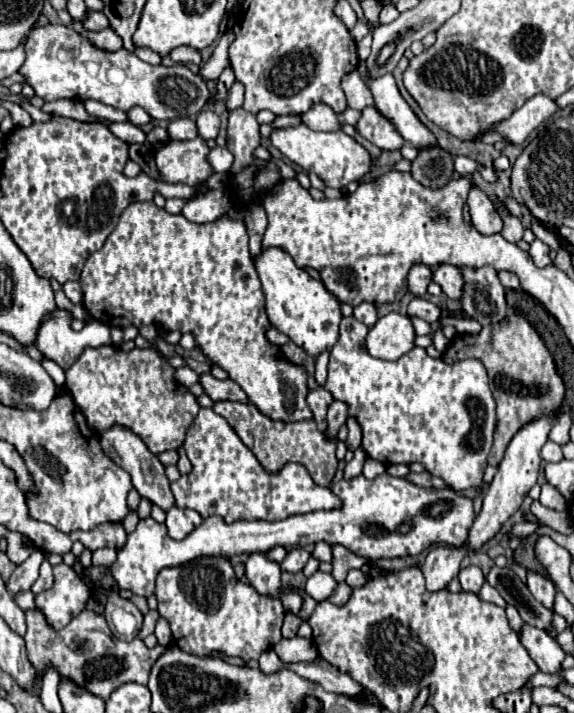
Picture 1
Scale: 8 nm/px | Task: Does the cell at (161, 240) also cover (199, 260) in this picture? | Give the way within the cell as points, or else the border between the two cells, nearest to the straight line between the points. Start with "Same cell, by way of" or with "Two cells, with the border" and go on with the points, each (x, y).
Same cell, by way of (188, 236), (201, 250)

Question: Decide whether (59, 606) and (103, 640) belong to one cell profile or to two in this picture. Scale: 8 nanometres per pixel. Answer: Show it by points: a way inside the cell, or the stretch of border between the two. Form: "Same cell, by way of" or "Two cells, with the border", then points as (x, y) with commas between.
Two cells, with the border (37, 607), (45, 614), (45, 619), (54, 630), (65, 628), (75, 618), (75, 615), (80, 615), (80, 612), (83, 612), (85, 609)

